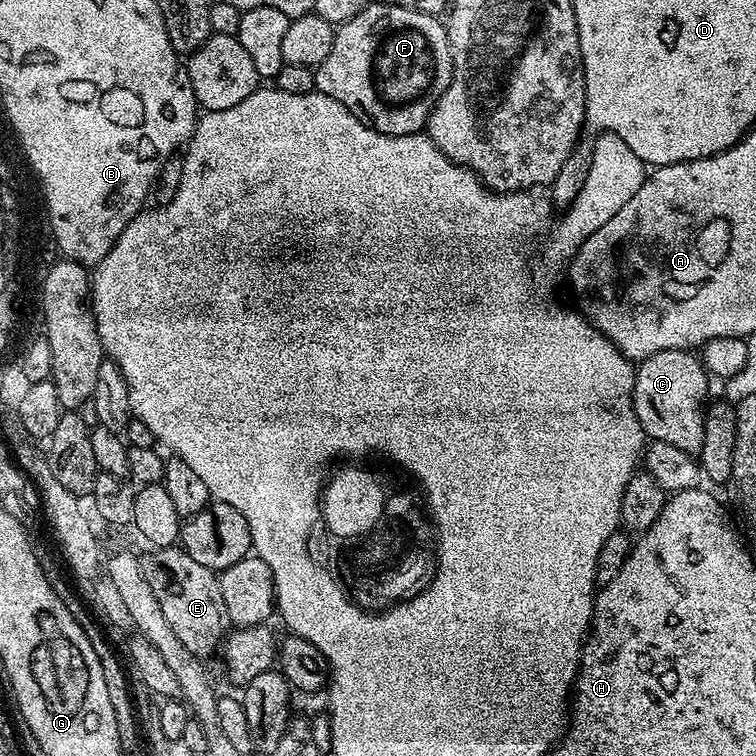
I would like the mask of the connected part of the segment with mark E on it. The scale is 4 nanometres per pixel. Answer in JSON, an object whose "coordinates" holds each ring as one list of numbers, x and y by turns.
{"coordinates":[[180,546,158,548,149,553,148,557,143,557,143,570,150,588,158,598,163,617,192,655,207,658,215,648,217,651,221,647,222,637,230,628,217,573,194,562,194,558,190,558,190,554,186,554]]}

